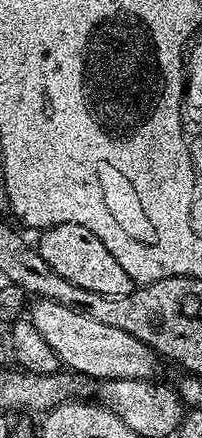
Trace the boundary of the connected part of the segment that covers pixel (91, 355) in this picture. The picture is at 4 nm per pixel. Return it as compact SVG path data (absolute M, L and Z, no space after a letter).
M35 299L29 305L28 319L34 323L44 342L56 350L59 361L71 372L90 376L96 382L120 378L149 380L159 375L158 353L140 342L140 338L132 338L132 334L116 330L116 326L104 326L101 322L87 318L85 314L76 314L73 310L60 306L60 302Z

